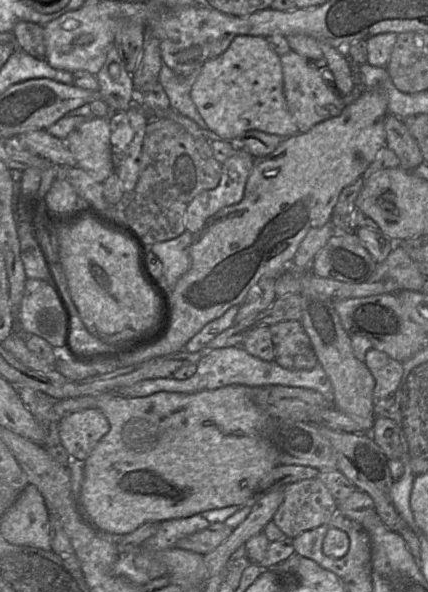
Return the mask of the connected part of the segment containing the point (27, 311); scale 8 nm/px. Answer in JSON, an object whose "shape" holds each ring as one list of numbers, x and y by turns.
{"shape":[[31,278,26,279,24,294,17,313,17,323,23,331,22,336,25,340,26,335,37,335,47,340,54,348,67,347,68,345,69,314,56,289,47,281]]}

